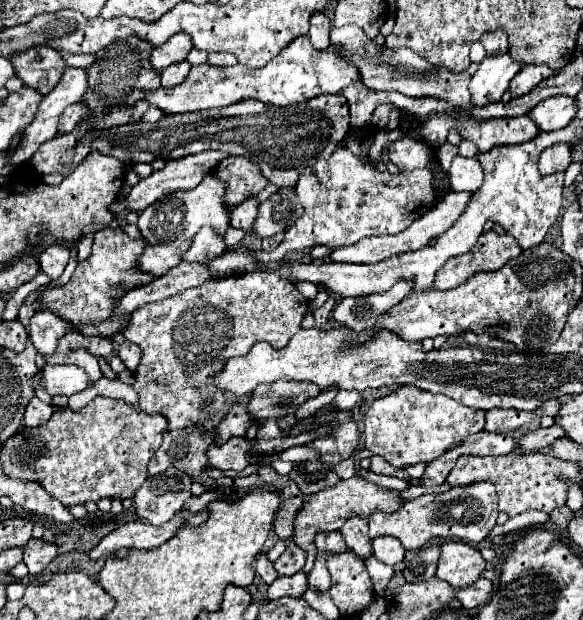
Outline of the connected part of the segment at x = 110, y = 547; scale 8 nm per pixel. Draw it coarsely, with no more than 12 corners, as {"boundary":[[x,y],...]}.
{"boundary":[[206,511],[178,513],[164,525],[142,521],[120,525],[88,557],[92,561],[122,547],[152,549],[184,523],[200,525]]}

